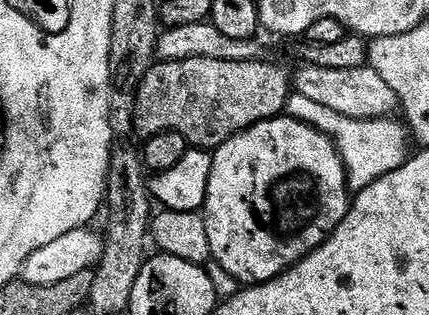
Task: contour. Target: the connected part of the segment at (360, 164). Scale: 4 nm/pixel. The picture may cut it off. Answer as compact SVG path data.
M296 91L285 103L285 112L333 139L333 144L345 163L345 173L354 193L363 191L367 186L371 186L371 182L379 182L379 178L399 170L399 166L403 166L411 155L410 131L400 119L347 118L347 114L339 114L339 110L331 110L328 106L319 106L319 102L313 101L312 98L303 98L303 94Z

